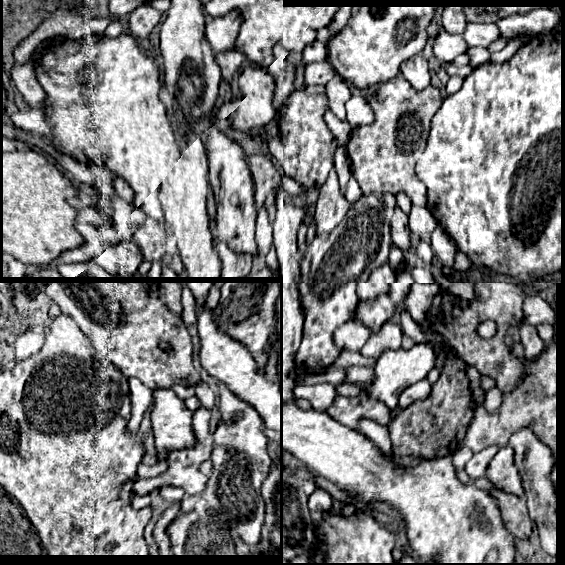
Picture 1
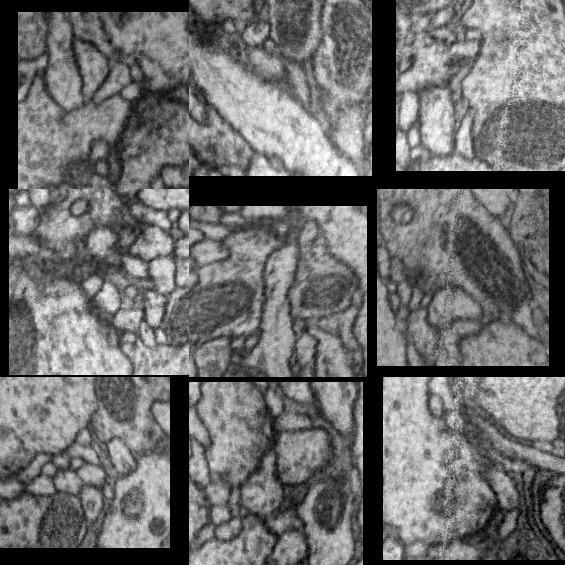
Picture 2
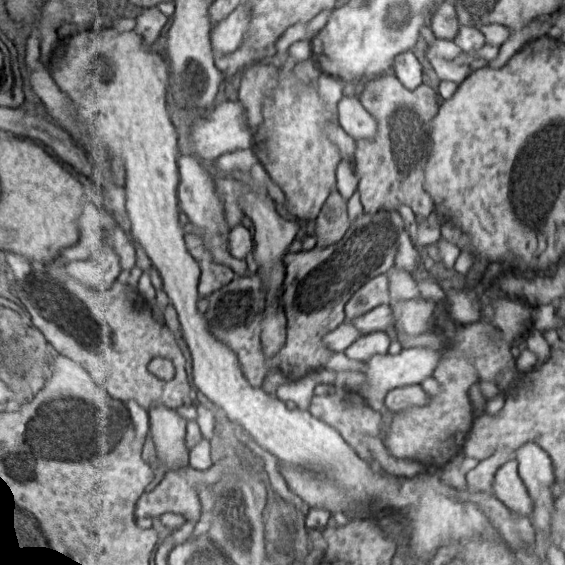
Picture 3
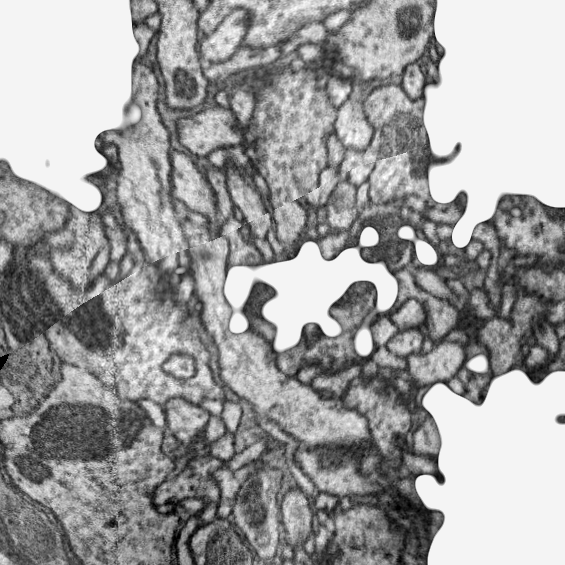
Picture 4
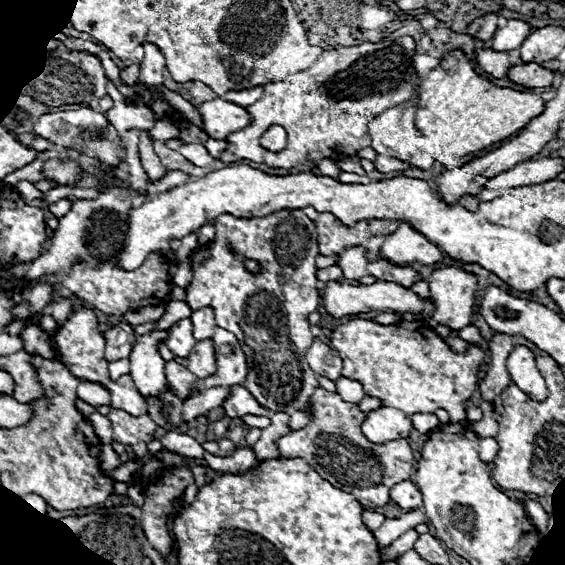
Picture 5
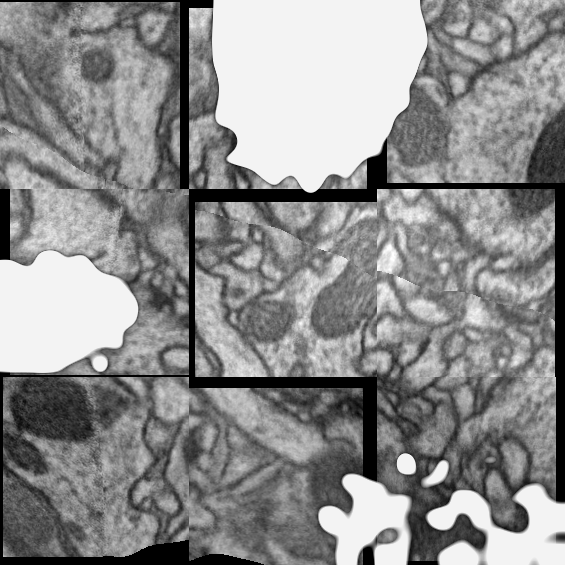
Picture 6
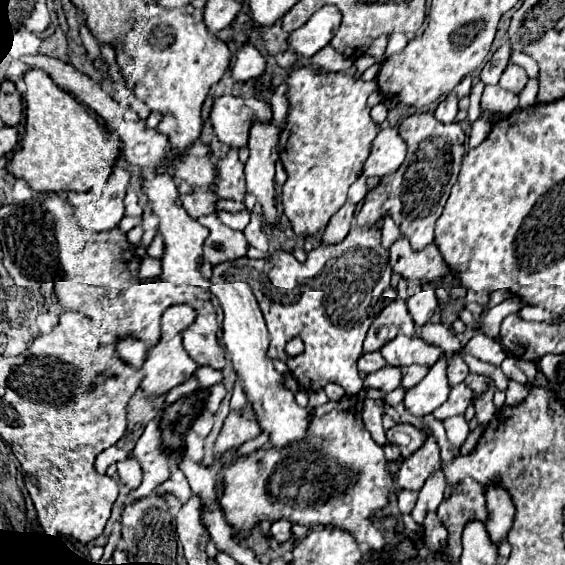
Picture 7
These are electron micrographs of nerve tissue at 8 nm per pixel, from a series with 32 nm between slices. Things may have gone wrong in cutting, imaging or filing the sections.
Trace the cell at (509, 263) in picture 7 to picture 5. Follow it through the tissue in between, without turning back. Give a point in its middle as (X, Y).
(284, 562)

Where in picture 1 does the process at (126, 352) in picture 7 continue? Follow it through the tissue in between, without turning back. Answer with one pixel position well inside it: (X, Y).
(142, 398)

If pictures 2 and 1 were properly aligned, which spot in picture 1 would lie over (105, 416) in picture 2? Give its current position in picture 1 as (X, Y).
(427, 109)

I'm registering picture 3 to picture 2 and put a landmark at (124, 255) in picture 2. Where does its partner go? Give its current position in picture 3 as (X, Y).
(439, 297)

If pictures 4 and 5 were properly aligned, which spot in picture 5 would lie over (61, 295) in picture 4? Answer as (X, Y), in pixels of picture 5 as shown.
(371, 103)

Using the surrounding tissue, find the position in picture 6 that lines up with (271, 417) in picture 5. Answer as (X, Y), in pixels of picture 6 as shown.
(391, 221)

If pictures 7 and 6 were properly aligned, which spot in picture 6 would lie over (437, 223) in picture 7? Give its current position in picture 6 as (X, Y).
(446, 168)

